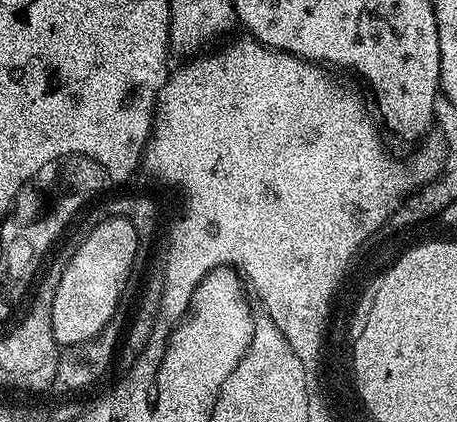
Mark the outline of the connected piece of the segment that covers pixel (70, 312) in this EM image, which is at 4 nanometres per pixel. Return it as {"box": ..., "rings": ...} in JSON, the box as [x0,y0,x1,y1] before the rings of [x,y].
{"box":[51,216,140,348],"rings":[[[115,216],[96,224],[89,236],[82,241],[78,251],[63,271],[59,289],[55,289],[55,301],[51,305],[51,329],[55,333],[55,341],[62,348],[75,346],[77,343],[91,341],[111,321],[121,304],[121,294],[126,294],[128,278],[132,276],[132,265],[135,261],[140,239],[135,226],[123,217]]]}

